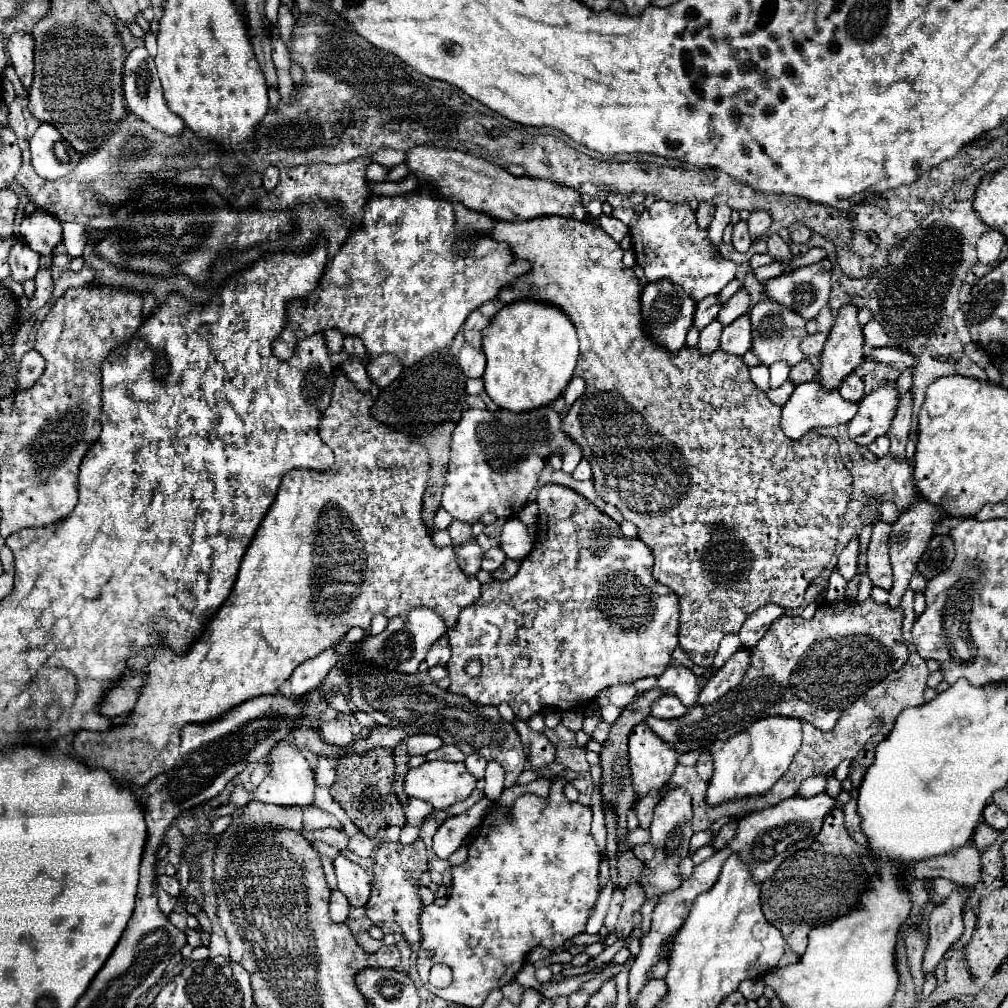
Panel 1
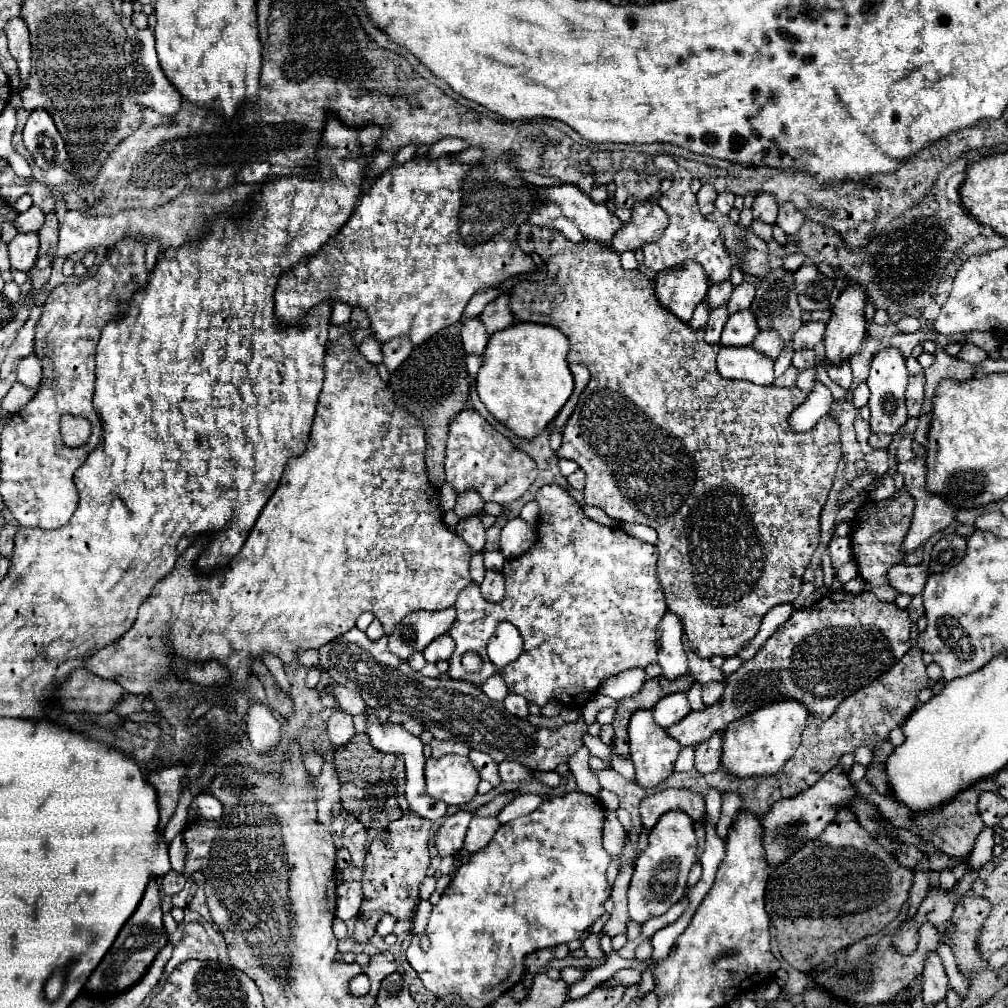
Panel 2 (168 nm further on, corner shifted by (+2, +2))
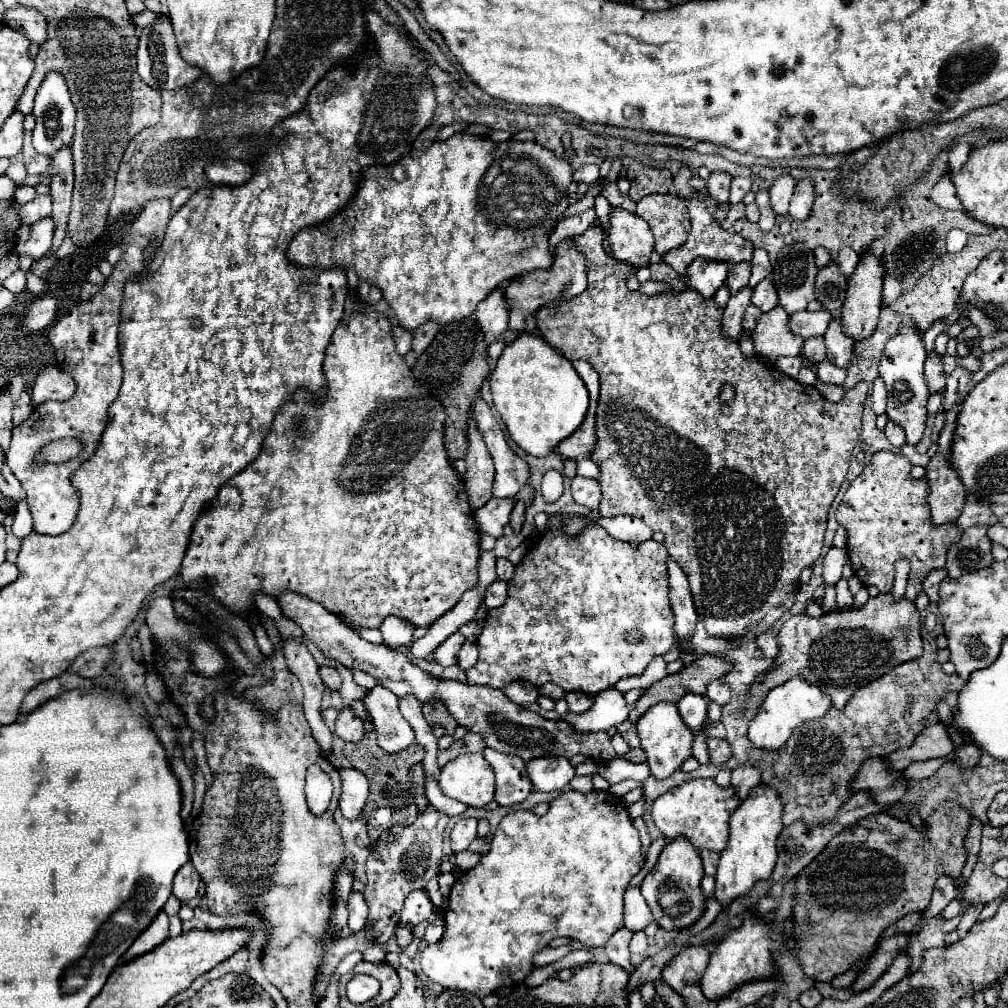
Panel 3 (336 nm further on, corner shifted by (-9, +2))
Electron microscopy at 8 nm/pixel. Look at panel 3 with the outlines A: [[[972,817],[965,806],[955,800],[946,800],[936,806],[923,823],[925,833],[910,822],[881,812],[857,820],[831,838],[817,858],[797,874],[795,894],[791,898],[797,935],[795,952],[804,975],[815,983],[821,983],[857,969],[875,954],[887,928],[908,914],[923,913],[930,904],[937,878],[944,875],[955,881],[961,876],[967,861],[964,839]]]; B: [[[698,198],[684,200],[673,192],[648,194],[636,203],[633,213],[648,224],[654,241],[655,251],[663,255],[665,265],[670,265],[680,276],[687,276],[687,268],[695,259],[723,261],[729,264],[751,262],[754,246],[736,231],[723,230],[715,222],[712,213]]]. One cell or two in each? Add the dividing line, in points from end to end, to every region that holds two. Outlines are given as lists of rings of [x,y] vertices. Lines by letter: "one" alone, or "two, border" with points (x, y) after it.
A: one
B: two, border (687, 200), (687, 212), (690, 218), (688, 235), (680, 246), (668, 250), (663, 255)

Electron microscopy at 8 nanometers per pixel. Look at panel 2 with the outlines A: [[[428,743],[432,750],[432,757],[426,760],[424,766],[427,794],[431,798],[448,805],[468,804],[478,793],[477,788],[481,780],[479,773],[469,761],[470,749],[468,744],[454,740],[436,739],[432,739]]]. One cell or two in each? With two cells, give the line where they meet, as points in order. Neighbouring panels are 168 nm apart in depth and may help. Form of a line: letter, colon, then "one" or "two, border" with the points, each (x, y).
A: two, border (467, 756), (459, 753), (446, 753), (439, 757), (432, 757)

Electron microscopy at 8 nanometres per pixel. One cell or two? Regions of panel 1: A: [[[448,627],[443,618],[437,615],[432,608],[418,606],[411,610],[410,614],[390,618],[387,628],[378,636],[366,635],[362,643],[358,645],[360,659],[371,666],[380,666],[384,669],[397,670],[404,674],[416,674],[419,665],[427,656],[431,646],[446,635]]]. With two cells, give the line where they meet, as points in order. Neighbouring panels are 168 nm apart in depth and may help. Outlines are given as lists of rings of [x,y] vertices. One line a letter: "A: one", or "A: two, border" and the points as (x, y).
A: one

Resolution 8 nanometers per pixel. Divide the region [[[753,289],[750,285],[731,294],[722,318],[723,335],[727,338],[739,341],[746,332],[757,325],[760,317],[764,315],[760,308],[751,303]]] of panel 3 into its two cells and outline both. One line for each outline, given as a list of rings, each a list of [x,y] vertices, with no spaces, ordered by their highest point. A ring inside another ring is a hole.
[[[750,285],[731,294],[726,307],[724,307],[724,315],[722,318],[723,335],[727,338],[739,341],[746,334],[742,321],[745,310],[751,304],[753,289]]]
[[[752,303],[748,306],[748,309],[745,310],[744,317],[743,317],[743,327],[746,332],[750,332],[751,329],[757,325],[757,322],[760,320],[760,317],[764,315],[763,312],[760,311],[760,308],[753,306]]]

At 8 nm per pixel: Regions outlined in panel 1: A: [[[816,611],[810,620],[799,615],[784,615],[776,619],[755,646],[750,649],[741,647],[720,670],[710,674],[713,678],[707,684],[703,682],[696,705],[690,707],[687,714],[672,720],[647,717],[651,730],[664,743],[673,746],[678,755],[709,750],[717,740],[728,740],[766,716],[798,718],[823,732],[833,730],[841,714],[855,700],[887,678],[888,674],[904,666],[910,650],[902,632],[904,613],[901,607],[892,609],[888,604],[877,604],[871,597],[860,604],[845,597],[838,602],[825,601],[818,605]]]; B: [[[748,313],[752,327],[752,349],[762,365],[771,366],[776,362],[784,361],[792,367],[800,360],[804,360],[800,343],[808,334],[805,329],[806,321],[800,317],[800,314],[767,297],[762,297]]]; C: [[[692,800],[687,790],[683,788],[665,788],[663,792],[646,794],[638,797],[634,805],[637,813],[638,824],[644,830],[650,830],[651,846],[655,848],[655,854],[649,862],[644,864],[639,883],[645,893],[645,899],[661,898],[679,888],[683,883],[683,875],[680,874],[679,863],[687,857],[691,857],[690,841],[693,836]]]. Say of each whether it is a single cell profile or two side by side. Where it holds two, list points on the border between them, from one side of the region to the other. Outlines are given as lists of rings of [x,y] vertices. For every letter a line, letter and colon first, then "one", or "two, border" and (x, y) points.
A: two, border (748, 649), (749, 664), (740, 682), (717, 700), (706, 705), (696, 705)
B: one
C: two, border (663, 792), (663, 797), (654, 807), (649, 828)

